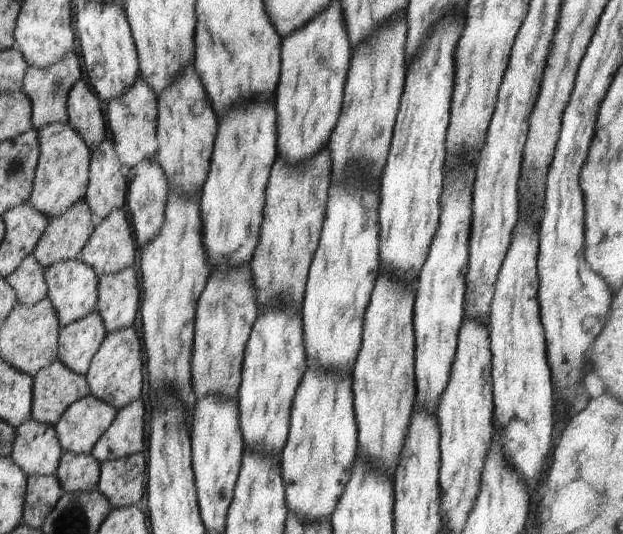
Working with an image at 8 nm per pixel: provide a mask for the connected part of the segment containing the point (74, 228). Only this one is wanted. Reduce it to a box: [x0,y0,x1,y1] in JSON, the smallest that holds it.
[33,200,96,269]

